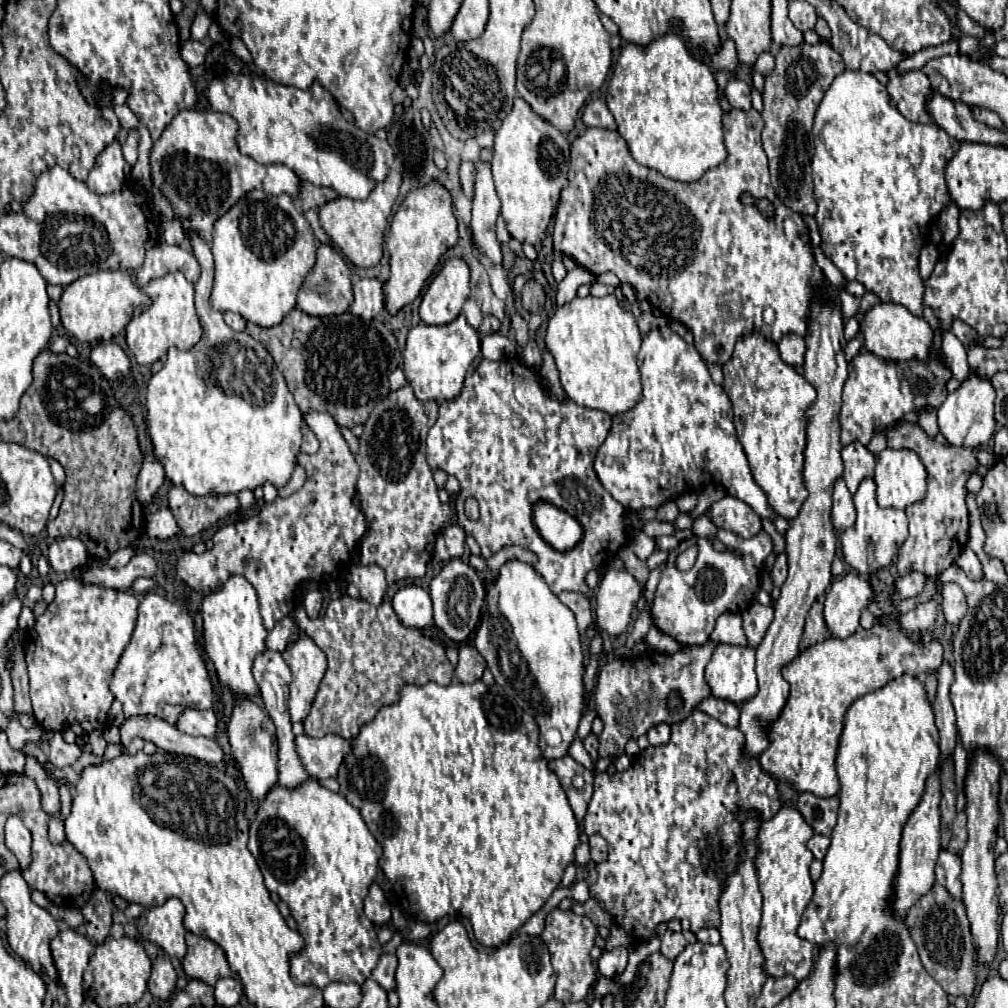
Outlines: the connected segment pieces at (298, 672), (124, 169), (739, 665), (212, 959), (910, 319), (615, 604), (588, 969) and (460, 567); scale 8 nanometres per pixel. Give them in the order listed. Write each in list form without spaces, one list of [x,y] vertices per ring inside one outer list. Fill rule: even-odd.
[[[304,632],[300,634],[298,642],[290,644],[284,650],[282,656],[292,670],[290,698],[288,698],[290,720],[292,720],[292,724],[304,722],[304,718],[310,712],[310,706],[316,698],[318,686],[324,678],[326,656],[314,644],[314,640],[308,638]]]
[[[112,142],[96,158],[86,184],[96,194],[110,194],[110,192],[120,190],[126,184],[128,174],[130,174],[130,166],[124,162],[124,156],[120,152],[120,144]]]
[[[718,644],[706,666],[706,684],[718,700],[740,704],[758,692],[754,648]]]
[[[188,932],[186,946],[188,946],[188,952],[182,960],[182,966],[190,978],[202,980],[206,984],[216,984],[218,978],[234,976],[222,948],[214,944],[210,938]]]
[[[880,302],[866,310],[860,320],[860,332],[864,336],[864,348],[884,360],[928,360],[928,346],[932,342],[930,324],[900,304]]]
[[[610,568],[596,592],[596,624],[610,636],[626,632],[632,610],[640,596],[642,586],[626,568]]]
[[[554,908],[552,912],[546,914],[544,930],[542,930],[540,938],[544,940],[544,944],[550,950],[554,972],[558,972],[556,990],[554,990],[556,1000],[560,1000],[564,1004],[578,1002],[578,1000],[586,998],[586,994],[594,986],[598,974],[596,974],[594,960],[590,958],[590,950],[594,948],[596,936],[598,936],[598,926],[586,916],[578,916],[572,910],[558,910],[558,908]]]
[[[452,558],[438,576],[430,582],[430,596],[434,602],[434,622],[436,626],[454,642],[464,642],[480,622],[482,610],[486,606],[484,584],[478,578],[476,570],[462,562],[460,558]]]

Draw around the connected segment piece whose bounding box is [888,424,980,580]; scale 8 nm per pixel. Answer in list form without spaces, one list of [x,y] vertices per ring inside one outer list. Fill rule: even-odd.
[[[916,424],[896,426],[888,434],[888,448],[908,448],[914,450],[928,472],[928,492],[918,504],[906,508],[910,534],[898,550],[898,574],[908,576],[910,572],[920,572],[928,580],[940,576],[950,564],[954,564],[968,542],[968,510],[966,510],[966,482],[980,468],[976,452],[972,448],[956,448],[934,442]]]

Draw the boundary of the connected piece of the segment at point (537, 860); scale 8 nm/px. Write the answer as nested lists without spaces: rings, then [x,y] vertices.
[[[476,680],[472,684],[452,682],[448,686],[440,686],[438,682],[428,682],[424,686],[406,684],[400,692],[400,700],[396,704],[382,706],[376,712],[374,720],[362,726],[360,734],[352,740],[352,750],[350,754],[346,754],[336,776],[340,784],[340,794],[360,810],[376,842],[384,848],[384,854],[380,858],[380,868],[384,870],[386,878],[392,882],[394,890],[402,896],[402,902],[406,906],[404,910],[412,920],[416,922],[424,920],[426,924],[432,924],[456,912],[470,920],[474,936],[482,946],[500,946],[504,940],[508,940],[508,936],[514,930],[518,930],[532,914],[536,914],[544,906],[548,896],[558,888],[564,868],[574,860],[574,848],[580,844],[578,824],[556,774],[548,768],[548,762],[538,752],[536,720],[532,720],[532,724],[534,728],[528,726],[526,714],[520,706],[516,706],[516,702],[512,712],[512,700],[498,684],[486,686],[482,680]]]

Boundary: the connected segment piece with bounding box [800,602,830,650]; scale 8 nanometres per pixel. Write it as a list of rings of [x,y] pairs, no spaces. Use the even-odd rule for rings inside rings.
[[[814,602],[808,616],[806,616],[806,624],[804,624],[804,636],[800,642],[800,650],[806,650],[818,642],[824,642],[826,638],[830,638],[826,624],[824,624],[824,616],[822,616],[822,602]]]

